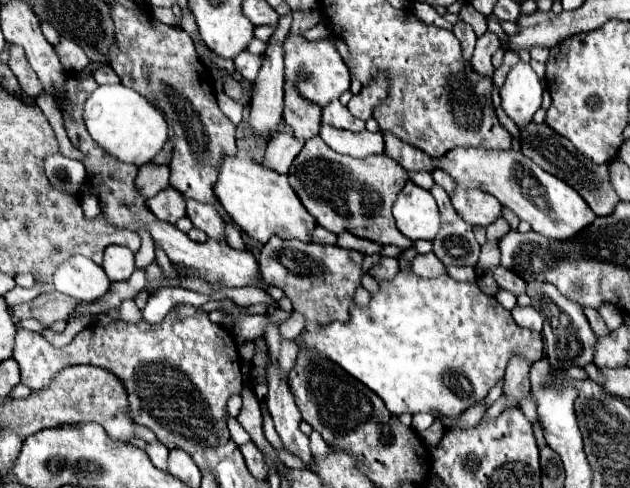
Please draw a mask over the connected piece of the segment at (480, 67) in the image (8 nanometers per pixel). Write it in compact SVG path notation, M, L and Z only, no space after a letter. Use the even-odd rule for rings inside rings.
M486 31L478 43L476 43L476 49L474 49L474 55L472 55L472 63L474 63L474 69L482 75L488 75L492 77L494 73L494 67L490 63L490 57L500 49L500 39L496 33L490 33Z

